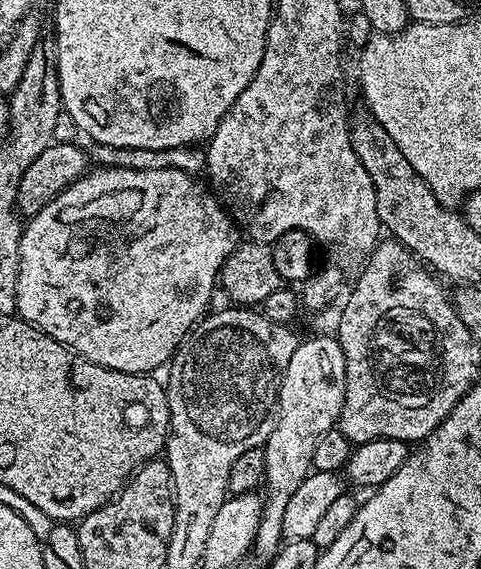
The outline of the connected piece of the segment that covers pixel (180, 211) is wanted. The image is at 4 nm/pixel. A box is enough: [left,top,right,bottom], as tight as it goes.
[16,166,240,374]

